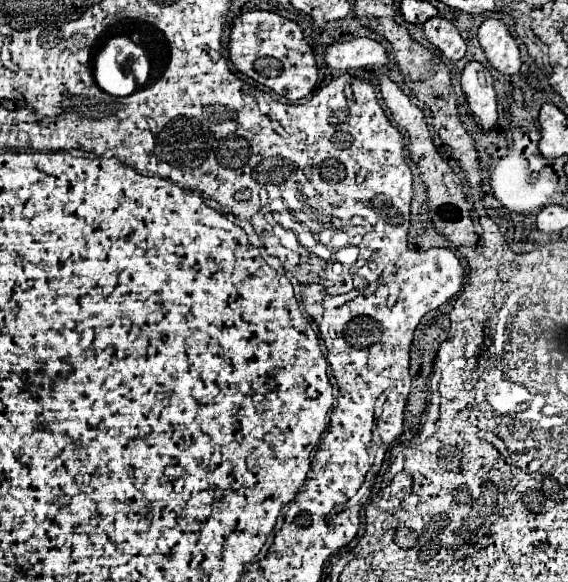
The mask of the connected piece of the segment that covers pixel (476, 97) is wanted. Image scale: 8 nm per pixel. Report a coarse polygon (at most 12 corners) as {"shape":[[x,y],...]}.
{"shape":[[476,61],[462,71],[466,111],[484,133],[498,113],[492,75]]}

